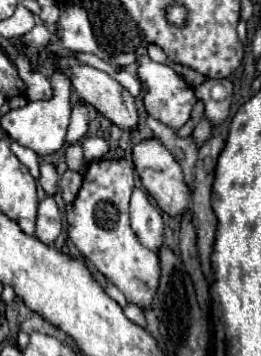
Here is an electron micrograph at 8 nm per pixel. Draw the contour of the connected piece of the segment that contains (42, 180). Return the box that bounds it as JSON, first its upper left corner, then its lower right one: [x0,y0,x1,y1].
[38,162,58,194]

